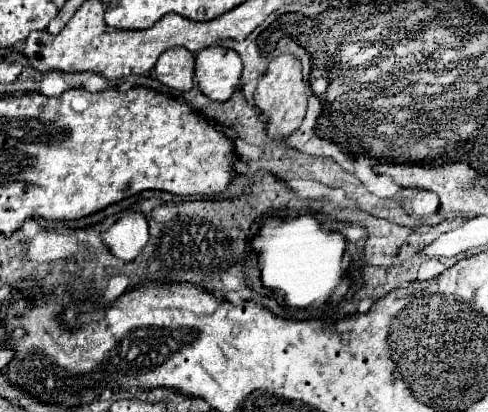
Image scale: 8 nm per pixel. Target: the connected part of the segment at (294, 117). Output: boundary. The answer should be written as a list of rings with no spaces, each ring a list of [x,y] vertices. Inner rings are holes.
[[[280,55],[270,61],[266,73],[260,77],[254,91],[254,105],[266,117],[268,133],[272,137],[288,137],[296,131],[306,115],[306,85],[302,77],[302,63],[296,55]]]

